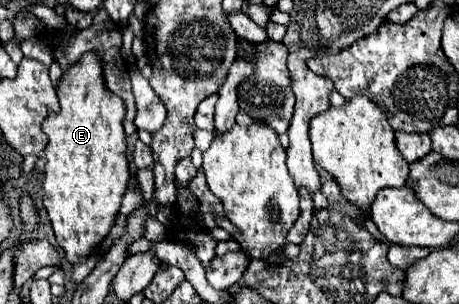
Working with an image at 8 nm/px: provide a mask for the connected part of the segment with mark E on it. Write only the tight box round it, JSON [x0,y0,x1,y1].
[42,51,130,265]

